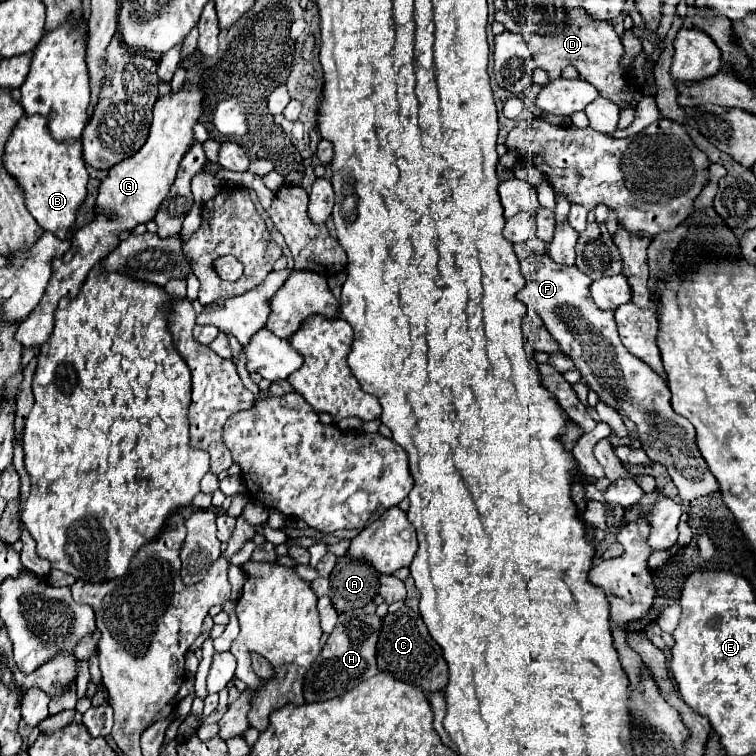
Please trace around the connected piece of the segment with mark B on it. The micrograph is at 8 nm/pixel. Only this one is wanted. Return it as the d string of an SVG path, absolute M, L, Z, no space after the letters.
M44 115L22 117L6 143L4 167L22 185L28 201L28 211L36 223L44 231L54 233L58 239L68 239L72 227L76 225L76 215L86 201L86 185L90 181L80 141L58 143L52 139L50 131L46 131Z

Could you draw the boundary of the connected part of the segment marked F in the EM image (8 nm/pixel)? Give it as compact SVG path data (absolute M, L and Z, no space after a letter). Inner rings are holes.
M546 253L530 255L522 261L522 271L526 285L518 293L518 299L542 317L546 329L560 343L562 353L574 359L582 379L600 395L600 401L618 409L620 415L626 415L636 423L642 449L652 461L662 463L668 469L680 497L684 501L692 501L718 491L718 483L696 447L692 423L672 409L666 381L620 343L614 313L598 309L590 297L588 287L592 281L576 267L554 263ZM652 443L654 449L650 449Z

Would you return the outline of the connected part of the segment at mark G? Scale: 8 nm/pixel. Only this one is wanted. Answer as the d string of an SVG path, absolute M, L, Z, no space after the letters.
M184 85L178 93L160 97L154 103L154 119L146 143L140 147L138 153L130 155L126 161L110 169L108 177L98 187L96 209L100 213L96 213L94 221L86 223L82 229L74 233L72 245L66 251L66 255L56 257L52 261L52 277L48 281L40 305L24 321L20 321L16 329L14 337L22 347L40 349L40 345L44 345L50 339L58 301L62 297L78 295L88 271L118 247L120 243L118 237L122 231L132 231L138 223L148 223L150 219L154 219L160 203L166 199L170 191L170 183L174 183L176 179L178 165L190 147L192 125L198 121L202 113L200 103L202 103L202 91L200 87L192 87L192 85Z

